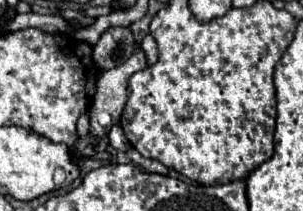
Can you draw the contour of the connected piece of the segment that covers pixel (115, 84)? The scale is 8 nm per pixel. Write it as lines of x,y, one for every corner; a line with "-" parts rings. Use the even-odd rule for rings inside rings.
141,47
137,49
137,53
125,61
125,65
119,65
119,67
113,67
109,71
103,71
97,79
97,93
93,97
93,103
91,103
91,111
89,111
89,135
95,137
95,139
101,139
101,137
107,137
111,125
119,123
119,117
123,113
123,107
125,107
125,101
127,101
127,83
129,83
129,77
141,69
145,69
147,63
145,63
145,57
143,57
143,51
-
101,111
107,111
111,115
111,125
109,127
101,127
97,123
97,115

